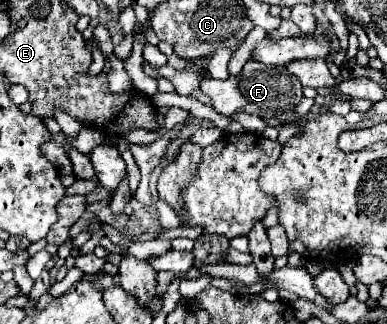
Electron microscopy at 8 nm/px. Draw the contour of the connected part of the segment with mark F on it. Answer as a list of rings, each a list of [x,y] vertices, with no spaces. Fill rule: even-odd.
[[[248,60],[238,76],[228,76],[226,80],[202,78],[200,90],[212,98],[212,108],[218,114],[232,116],[238,112],[246,112],[246,114],[256,114],[262,120],[278,116],[288,108],[296,108],[302,100],[302,84],[298,84],[298,80],[294,80],[294,76],[288,74],[284,66],[270,68],[254,60]]]

